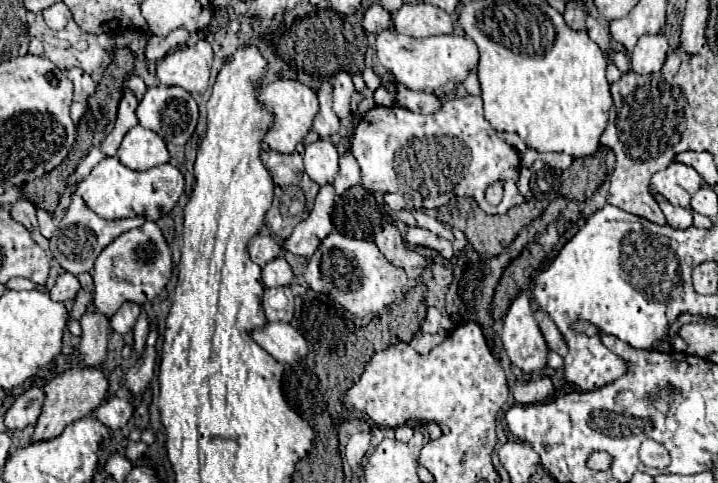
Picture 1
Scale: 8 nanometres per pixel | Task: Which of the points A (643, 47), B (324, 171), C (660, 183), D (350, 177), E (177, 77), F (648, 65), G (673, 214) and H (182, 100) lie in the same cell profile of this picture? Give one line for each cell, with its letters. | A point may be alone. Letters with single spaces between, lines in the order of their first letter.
A F
B
C
D
E
G
H

